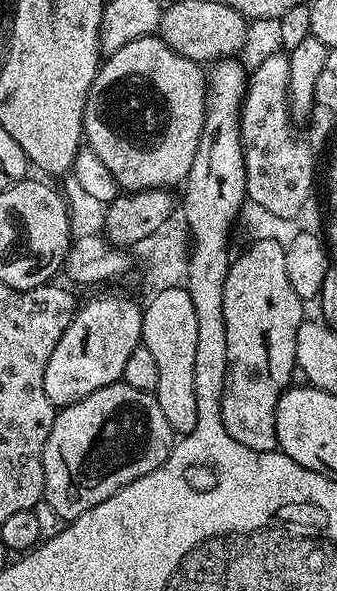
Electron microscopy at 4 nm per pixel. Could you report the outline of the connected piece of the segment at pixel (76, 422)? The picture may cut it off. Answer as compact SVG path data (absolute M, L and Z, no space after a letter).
M124 382L101 386L101 390L93 390L93 394L81 398L76 404L60 407L56 411L55 421L49 430L49 438L45 442L45 450L43 451L43 469L45 470L43 499L47 500L50 506L53 506L57 514L61 515L66 522L73 522L79 516L88 515L93 506L112 499L117 494L117 490L121 490L126 484L134 484L137 478L151 475L153 470L157 470L157 466L161 466L169 458L172 443L173 433L171 427L169 426L169 422L165 422L165 414L161 414L161 406L157 402L154 391L135 389Z

